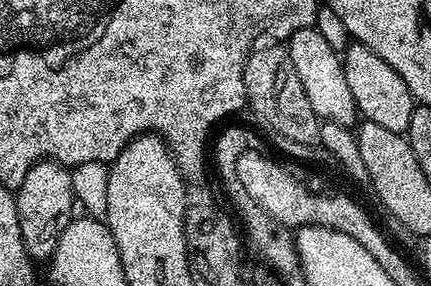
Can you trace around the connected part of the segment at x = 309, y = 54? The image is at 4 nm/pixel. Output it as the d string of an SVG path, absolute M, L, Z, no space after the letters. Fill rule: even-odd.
M315 27L297 30L286 41L285 47L293 58L293 66L297 66L297 78L301 78L301 86L305 86L309 106L313 106L320 121L344 126L354 125L357 113L353 93L345 83L345 70L340 53L335 52L333 46L329 46L329 42L321 38L321 34L317 34Z

